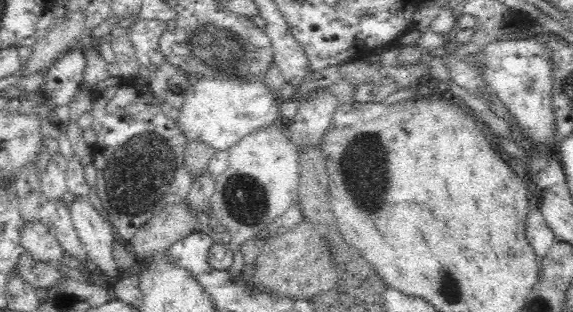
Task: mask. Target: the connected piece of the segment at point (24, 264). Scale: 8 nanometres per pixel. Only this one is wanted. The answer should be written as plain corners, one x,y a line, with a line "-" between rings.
26,251
21,254
16,268
18,268
18,275
33,288
48,289
65,277
65,274
61,274
54,266
49,266
44,262
35,262

